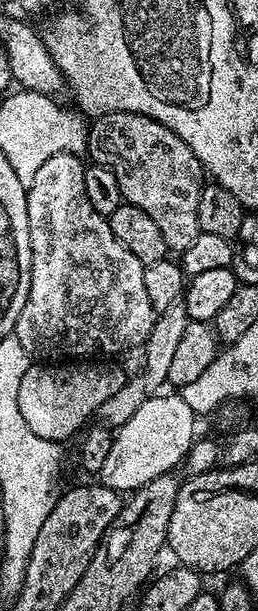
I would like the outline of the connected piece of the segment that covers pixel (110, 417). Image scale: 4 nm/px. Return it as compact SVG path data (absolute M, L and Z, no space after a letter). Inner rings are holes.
M178 303L160 310L159 316L153 322L151 335L147 335L145 340L143 346L145 357L143 353L143 360L140 362L137 372L126 380L118 393L111 395L111 399L106 399L97 408L95 417L96 420L101 420L98 422L102 426L119 427L123 423L127 423L127 419L131 419L131 415L135 415L135 411L139 411L139 407L143 407L143 403L147 403L147 399L160 390L157 388L161 384L164 386L168 382L175 350L179 347L179 342L183 340L183 335L187 331L189 322L189 316L184 304Z

